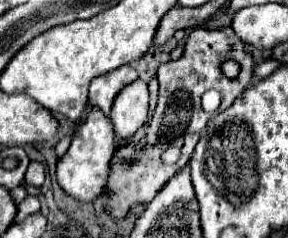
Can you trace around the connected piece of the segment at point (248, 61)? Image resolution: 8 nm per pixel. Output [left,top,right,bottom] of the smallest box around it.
[104,27,254,221]

